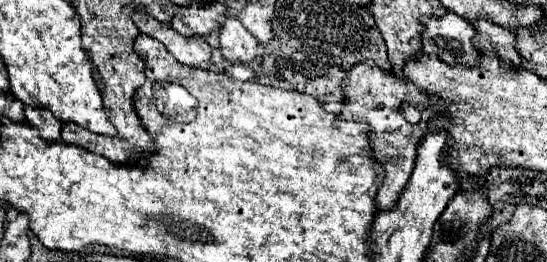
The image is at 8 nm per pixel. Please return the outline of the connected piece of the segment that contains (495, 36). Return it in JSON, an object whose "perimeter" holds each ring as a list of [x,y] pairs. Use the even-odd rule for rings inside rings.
{"perimeter":[[[471,20],[471,24],[477,30],[473,40],[477,50],[493,50],[501,56],[501,60],[513,66],[519,66],[523,62],[519,52],[515,52],[515,36],[511,30],[487,20]]]}

